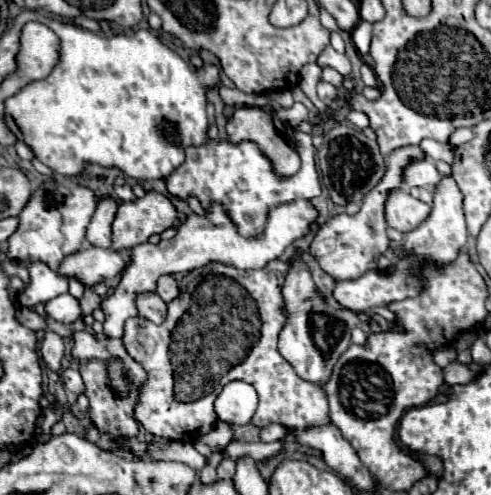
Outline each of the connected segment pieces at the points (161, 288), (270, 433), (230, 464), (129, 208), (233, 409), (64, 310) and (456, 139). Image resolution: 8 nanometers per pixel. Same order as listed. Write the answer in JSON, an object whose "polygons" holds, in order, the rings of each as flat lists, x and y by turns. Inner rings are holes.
{"polygons":[[[162,275,162,277,158,279,158,289,156,289,156,293,158,293,166,303,170,303,172,299,176,299,176,297,180,295,180,289,178,289,178,283,174,281,172,275]],[[272,423,272,425,268,425,268,427,264,427,262,431,260,431,260,439,264,441,264,443,268,443,268,441,278,441,278,439,282,439,286,435,286,429,282,427,282,425,278,425,278,423]],[[222,459,218,463,218,479,232,479,236,471,236,461,230,461,230,459]],[[146,193,146,197,120,203,112,223,112,251,132,249,150,235,166,231,176,219,176,209,168,197,160,193]],[[230,381,214,401,218,419,230,425,250,423,258,409,258,393,246,381]],[[66,293,66,295,60,295,56,299,50,299,46,303,46,315,50,315,52,319,60,321,60,323,72,323,76,321,82,313,80,313,80,305,78,301]],[[464,127,464,129,458,129,458,131,454,131,452,135,450,135,450,145,452,147,458,147,458,145,462,145,462,143,468,143,470,139,474,139,474,129,470,129,470,127]]]}

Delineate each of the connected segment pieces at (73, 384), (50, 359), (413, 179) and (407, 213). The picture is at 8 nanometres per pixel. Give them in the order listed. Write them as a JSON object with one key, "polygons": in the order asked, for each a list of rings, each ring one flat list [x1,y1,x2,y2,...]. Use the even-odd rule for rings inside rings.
{"polygons":[[[68,367,68,369,62,369,60,371,60,377,62,377,62,383,68,391,80,395,84,391,84,381,82,381,82,375,76,367]],[[46,331,46,337,44,337,42,347,40,347,40,353,42,353,42,359,46,361,46,365,50,369,60,371,60,361,64,357,64,339,54,331]],[[412,159,402,175,406,187,424,187,428,191,434,191,438,179,442,177,430,159]],[[392,189,386,199,386,223,402,233,412,231,430,215,430,205,412,197,404,189]]]}

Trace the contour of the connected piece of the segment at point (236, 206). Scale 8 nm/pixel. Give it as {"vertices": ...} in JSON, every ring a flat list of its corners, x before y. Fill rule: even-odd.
{"vertices":[[299,131,294,134,294,140,296,150,303,155,302,167,292,177,280,177,274,171,272,161,252,141,232,143,228,139,208,139,200,147,186,147,186,161,166,179,168,193,184,201,196,197,204,209,218,203,224,207,240,235,260,237,268,221,268,213,274,207,286,205,294,199,312,199,320,195,312,136]]}

